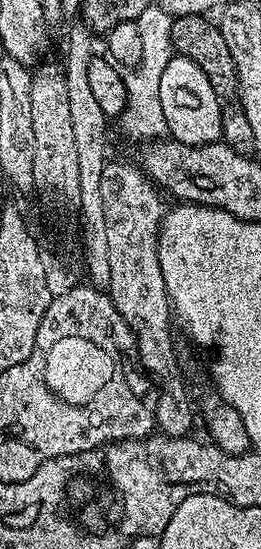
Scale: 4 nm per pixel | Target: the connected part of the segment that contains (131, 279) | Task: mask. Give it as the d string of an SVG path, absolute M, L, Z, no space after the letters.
M111 159L100 174L100 202L104 202L108 266L112 270L108 289L110 301L132 330L142 367L158 390L157 431L168 437L189 437L194 428L194 404L190 401L190 392L186 389L186 380L182 377L182 368L178 365L174 342L170 338L172 301L166 295L166 283L158 261L158 229L164 207L154 182L137 165L134 166Z

